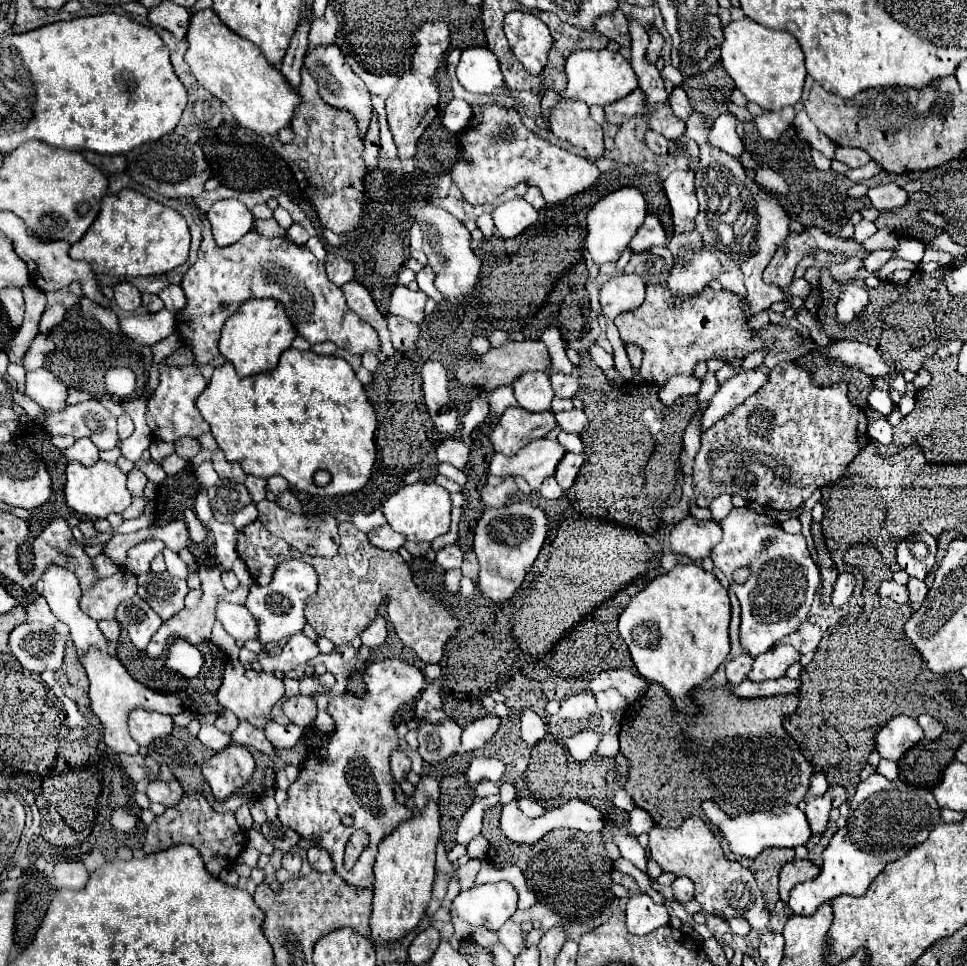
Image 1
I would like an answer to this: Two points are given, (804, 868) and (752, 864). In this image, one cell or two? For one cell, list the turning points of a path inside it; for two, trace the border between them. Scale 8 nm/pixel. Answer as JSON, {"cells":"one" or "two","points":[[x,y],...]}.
{"cells":"two","points":[[781,900],[779,896],[780,871],[787,862],[793,861],[795,858]]}

